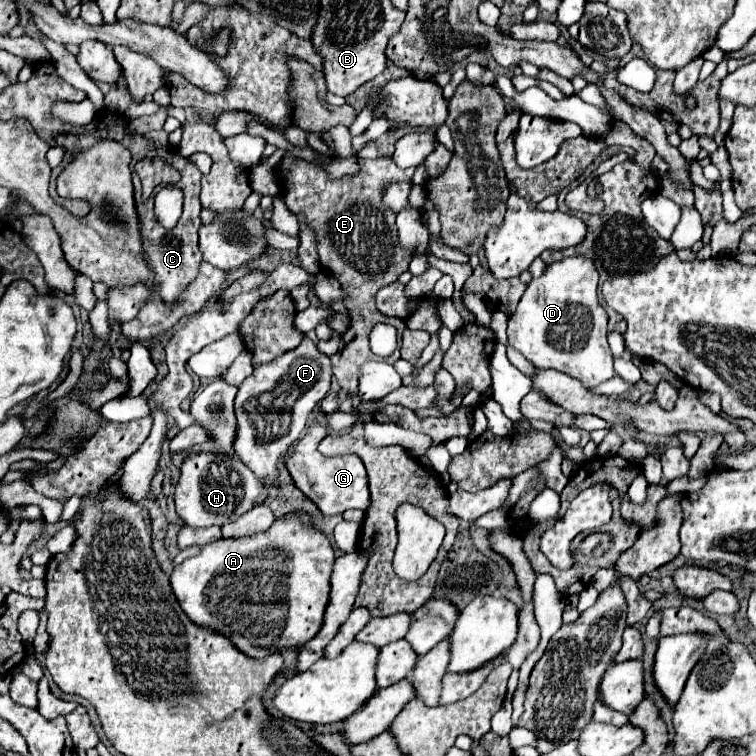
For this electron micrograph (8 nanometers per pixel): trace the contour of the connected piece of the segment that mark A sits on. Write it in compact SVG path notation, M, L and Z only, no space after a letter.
M286 513L262 533L204 545L196 557L174 567L170 583L194 623L220 631L242 653L262 659L284 647L298 647L318 633L332 565L334 551L328 537L314 525L302 525L296 513Z

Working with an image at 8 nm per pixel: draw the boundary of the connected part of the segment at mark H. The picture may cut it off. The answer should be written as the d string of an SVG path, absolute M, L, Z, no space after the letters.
M192 453L182 461L180 479L176 483L174 503L180 519L190 527L224 525L238 519L252 507L264 503L268 487L234 455L226 453Z

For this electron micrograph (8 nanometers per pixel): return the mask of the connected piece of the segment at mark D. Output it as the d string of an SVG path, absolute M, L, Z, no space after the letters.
M578 255L578 257L566 257L560 261L554 261L544 269L544 273L538 279L532 279L526 287L517 309L508 321L508 345L512 345L516 351L520 351L536 369L556 369L564 375L570 375L586 387L600 385L614 377L612 367L612 353L606 341L608 333L608 313L598 301L598 269L594 267L594 261Z

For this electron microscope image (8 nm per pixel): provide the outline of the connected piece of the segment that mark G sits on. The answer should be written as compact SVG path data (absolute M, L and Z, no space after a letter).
M312 423L304 437L298 441L294 451L286 457L286 469L294 481L294 485L322 511L322 515L340 515L346 509L364 509L370 505L370 491L364 463L356 455L336 455L326 457L318 451L320 441L330 435L328 429L320 423Z

